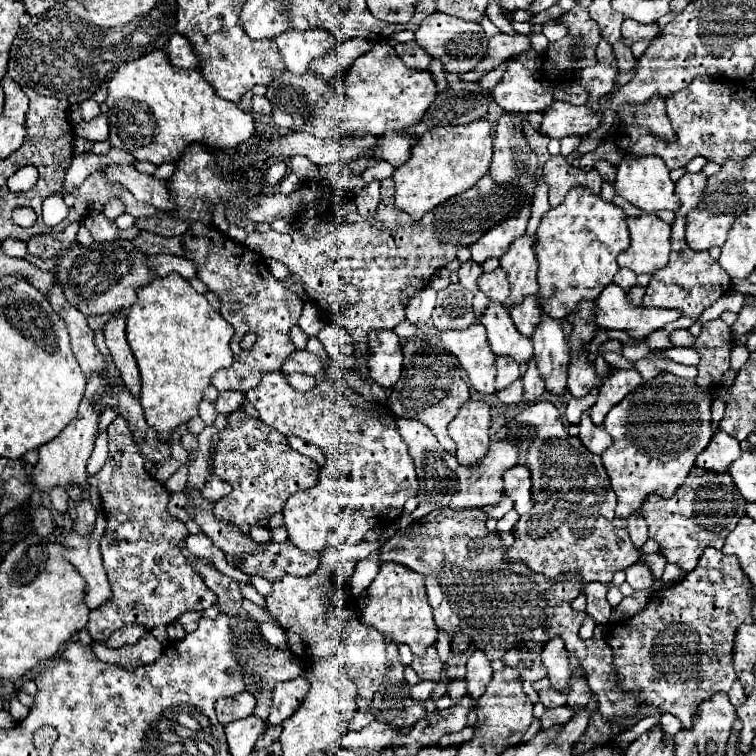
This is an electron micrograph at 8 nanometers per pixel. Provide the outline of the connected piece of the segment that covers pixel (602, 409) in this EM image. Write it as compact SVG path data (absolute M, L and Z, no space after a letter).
M631 368L631 370L613 370L611 376L605 380L605 384L599 388L599 396L595 406L591 408L591 420L593 424L601 424L607 412L619 404L631 390L635 390L643 382L641 374Z

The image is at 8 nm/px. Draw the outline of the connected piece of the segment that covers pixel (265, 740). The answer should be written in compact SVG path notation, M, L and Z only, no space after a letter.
M267 726L267 730L265 730L265 734L257 740L257 744L255 744L255 750L261 750L261 748L267 748L267 746L271 746L277 738L279 738L279 734L281 734L281 726Z

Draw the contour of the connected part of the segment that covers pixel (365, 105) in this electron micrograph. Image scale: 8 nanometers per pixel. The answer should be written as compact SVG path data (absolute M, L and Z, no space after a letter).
M378 42L371 52L349 68L343 94L347 100L337 100L339 94L321 100L313 110L313 118L309 126L305 126L305 132L319 138L341 138L357 130L373 136L383 136L387 130L403 130L421 120L437 96L437 86L429 70L407 68L392 46Z

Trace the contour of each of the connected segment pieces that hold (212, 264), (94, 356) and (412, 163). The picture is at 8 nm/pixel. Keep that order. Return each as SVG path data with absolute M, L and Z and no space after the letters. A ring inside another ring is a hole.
M191 224L185 234L173 238L157 236L143 230L135 238L135 244L149 254L175 254L195 260L199 278L207 284L211 292L221 298L221 316L235 328L235 336L231 340L233 364L217 372L211 380L217 390L247 392L249 388L259 384L263 372L281 370L285 360L295 352L295 346L289 338L289 328L297 324L303 300L285 290L285 286L273 278L273 274L269 272L269 264L261 254L233 242L229 236L223 236L215 226L203 224ZM249 332L257 334L257 342L251 350L243 350L241 340Z
M55 280L49 286L47 300L53 304L53 310L67 322L69 336L71 336L71 348L73 348L73 354L75 354L79 366L83 368L85 376L89 378L89 372L101 372L105 376L105 380L109 382L107 370L105 370L105 360L93 344L93 330L87 324L87 316L83 316L83 312L79 308L75 308L73 304L67 302L59 280Z
M487 120L427 130L411 146L411 158L393 172L397 208L409 212L413 220L419 220L425 212L469 190L479 178L483 178L489 172L491 156L491 124Z

